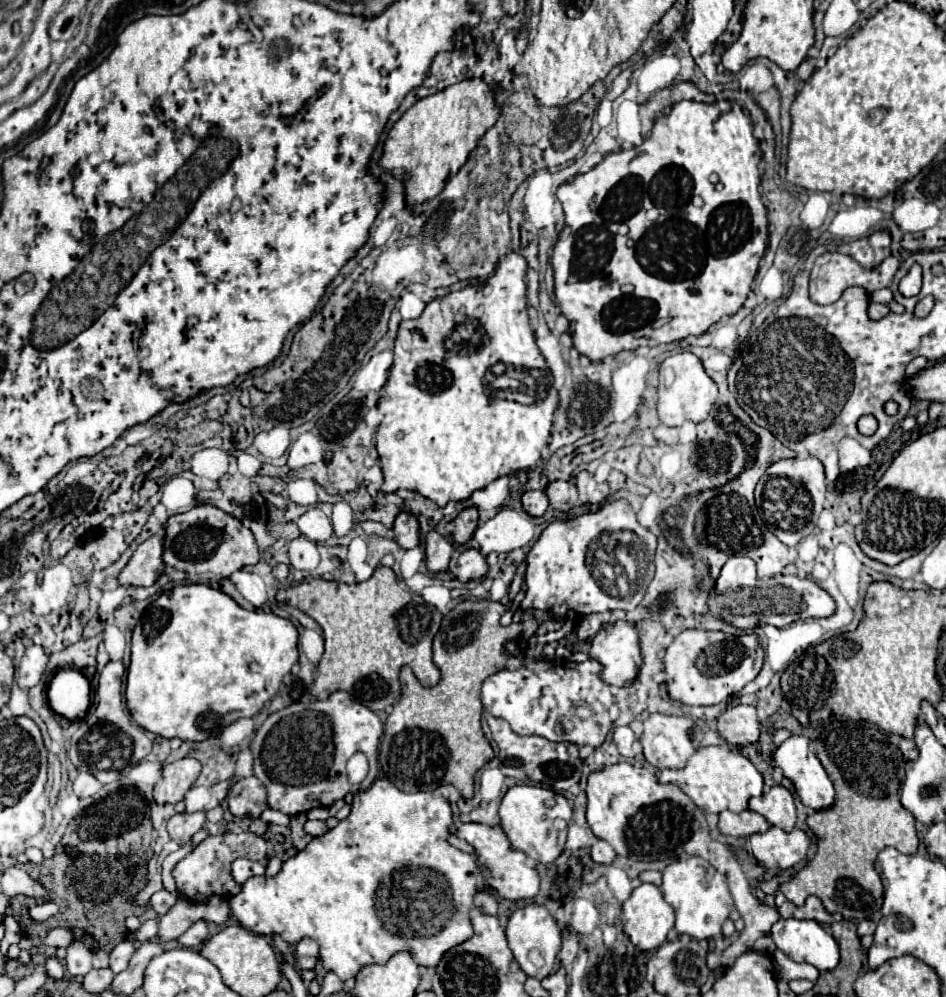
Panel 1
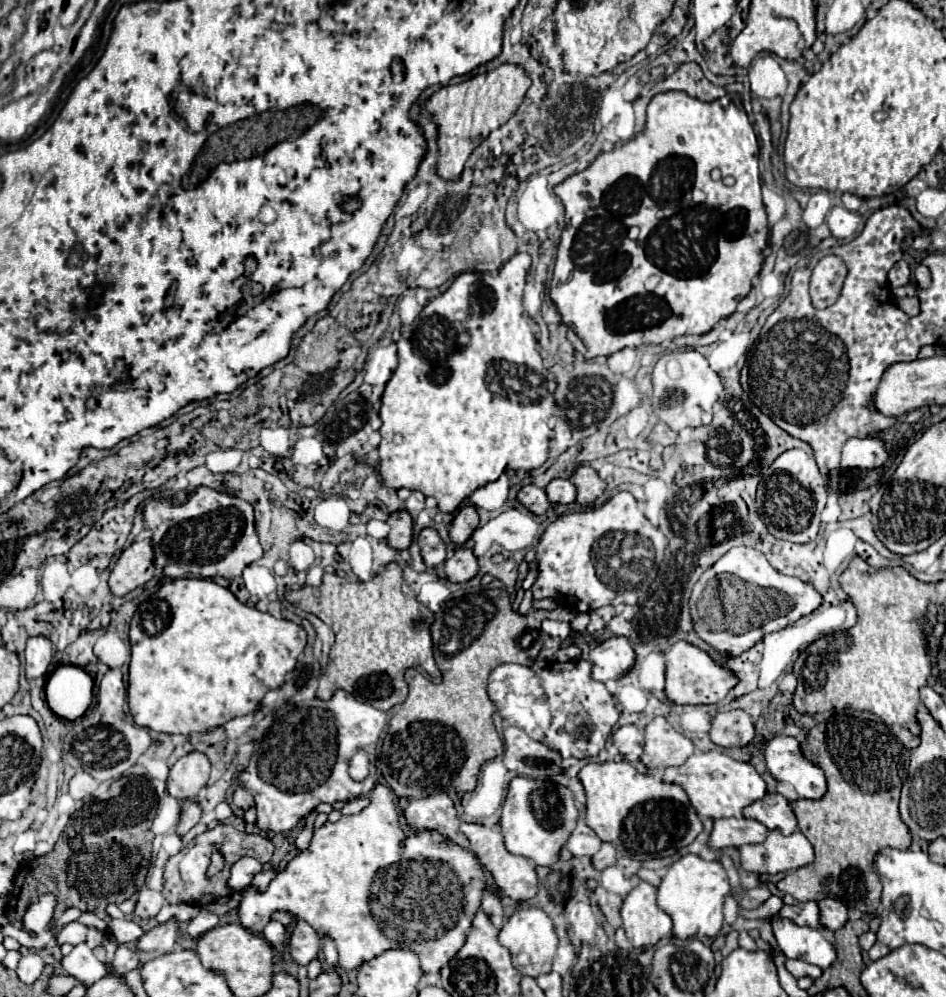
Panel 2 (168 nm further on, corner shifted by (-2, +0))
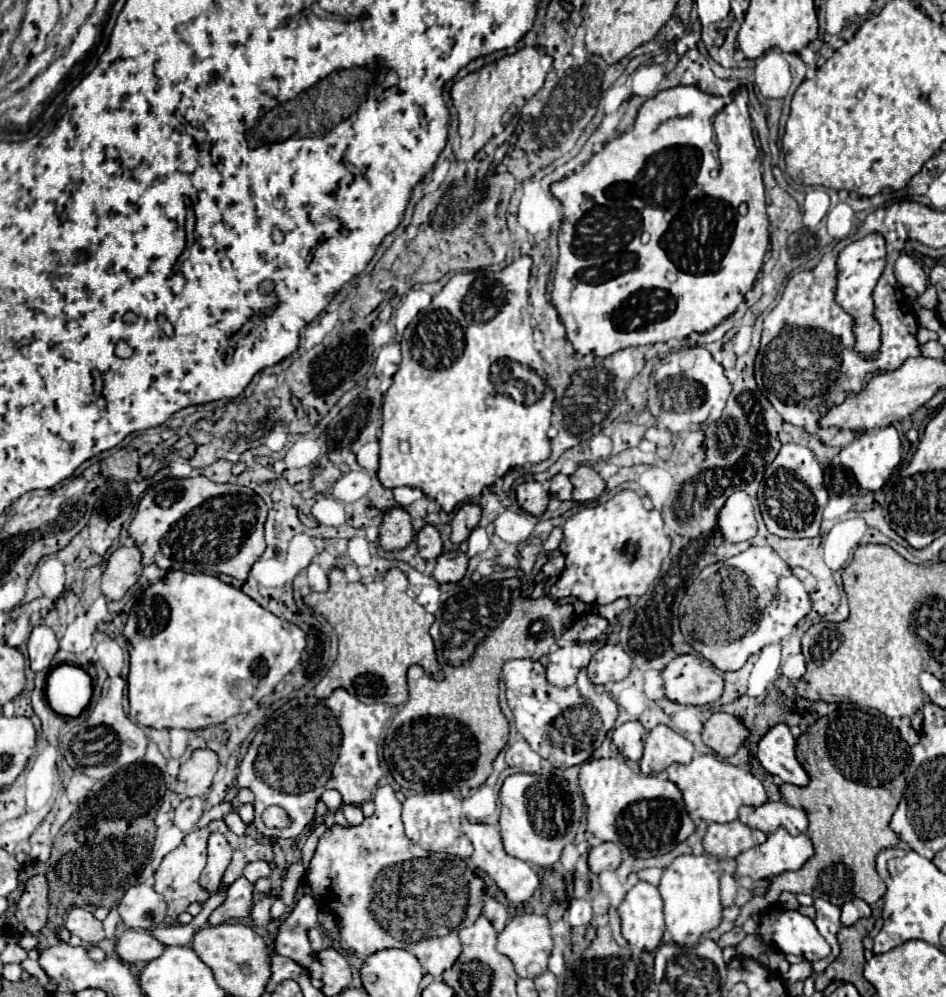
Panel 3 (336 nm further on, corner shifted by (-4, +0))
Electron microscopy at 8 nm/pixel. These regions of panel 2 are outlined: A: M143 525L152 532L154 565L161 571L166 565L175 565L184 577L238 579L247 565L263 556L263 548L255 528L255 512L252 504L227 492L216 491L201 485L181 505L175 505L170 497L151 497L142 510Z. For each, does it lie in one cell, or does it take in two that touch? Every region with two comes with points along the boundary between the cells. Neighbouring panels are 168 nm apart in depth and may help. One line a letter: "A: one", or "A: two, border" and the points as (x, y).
A: one

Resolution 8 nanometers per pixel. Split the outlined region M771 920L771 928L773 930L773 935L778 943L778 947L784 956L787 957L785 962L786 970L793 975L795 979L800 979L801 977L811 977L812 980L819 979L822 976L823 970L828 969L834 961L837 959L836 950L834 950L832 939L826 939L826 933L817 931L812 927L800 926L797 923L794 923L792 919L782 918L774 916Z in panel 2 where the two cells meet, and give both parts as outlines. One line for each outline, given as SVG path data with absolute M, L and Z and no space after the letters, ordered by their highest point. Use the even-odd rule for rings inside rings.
M774 916L771 920L773 935L787 959L802 959L826 970L837 959L832 939L812 927L800 926L792 919Z
M786 959L785 967L797 980L801 977L811 977L812 980L819 979L823 972L823 969L820 969L820 967L806 963L802 959Z

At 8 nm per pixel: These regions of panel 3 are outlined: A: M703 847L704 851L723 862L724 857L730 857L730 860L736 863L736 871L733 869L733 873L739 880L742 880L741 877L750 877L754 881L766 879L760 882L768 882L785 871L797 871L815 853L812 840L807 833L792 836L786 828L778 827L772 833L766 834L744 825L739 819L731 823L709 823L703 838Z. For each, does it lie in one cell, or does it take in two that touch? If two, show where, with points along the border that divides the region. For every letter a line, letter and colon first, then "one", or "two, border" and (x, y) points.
A: two, border (767, 834), (760, 844), (743, 850), (732, 859)

